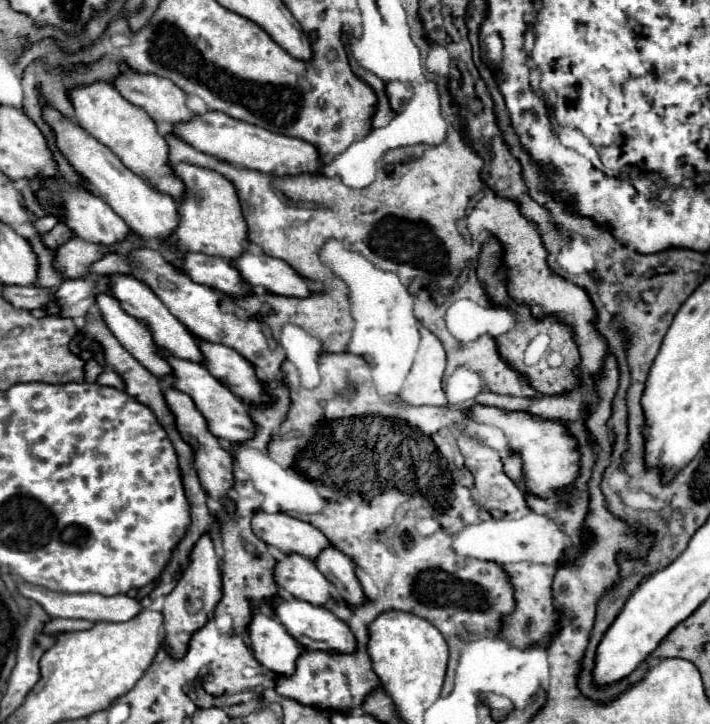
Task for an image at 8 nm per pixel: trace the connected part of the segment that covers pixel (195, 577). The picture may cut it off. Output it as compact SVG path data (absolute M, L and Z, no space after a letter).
M205 532L193 546L191 556L189 556L189 566L179 578L177 586L171 590L171 594L165 596L165 606L163 606L163 618L165 618L165 636L163 644L171 648L171 654L175 658L183 656L189 644L189 638L195 630L199 630L211 616L213 608L221 600L221 572L219 572L219 558L215 554L213 540L209 532Z

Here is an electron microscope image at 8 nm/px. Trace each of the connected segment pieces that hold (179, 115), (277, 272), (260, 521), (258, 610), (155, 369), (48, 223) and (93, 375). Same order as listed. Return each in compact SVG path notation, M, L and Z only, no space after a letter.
M123 70L115 80L113 86L135 106L141 106L153 120L163 120L169 124L177 124L177 122L187 122L193 118L193 112L185 106L185 92L181 88L177 88L175 84L171 84L171 80L155 76L155 74L145 74L145 72L137 72L137 70Z
M245 250L239 258L231 260L231 266L239 270L241 278L253 286L263 286L273 294L305 298L311 294L305 280L283 260L271 258L263 252Z
M255 512L251 520L253 534L269 546L275 546L287 554L303 554L309 560L315 560L317 554L327 546L323 532L313 528L309 522L293 518L285 512Z
M251 602L251 622L247 624L247 634L253 656L265 668L275 674L293 674L295 660L303 652L303 646L289 636L267 604Z
M107 294L95 296L95 304L101 310L101 316L103 316L107 328L121 342L121 346L127 352L131 352L151 374L161 378L171 372L169 364L157 356L153 336L145 324L141 324L139 320L129 316L119 306L119 302Z
M41 216L41 218L35 220L33 228L35 228L39 234L45 234L45 232L49 232L55 224L57 224L57 218L53 218L53 216Z
M90 359L85 364L85 381L89 383L96 382L97 377L104 371L94 359Z

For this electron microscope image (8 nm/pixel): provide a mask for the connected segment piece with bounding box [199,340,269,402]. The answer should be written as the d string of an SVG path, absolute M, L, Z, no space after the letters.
M199 340L199 350L203 352L203 366L211 376L215 376L225 388L229 388L243 402L267 402L267 394L253 366L237 354L233 348L223 344Z

